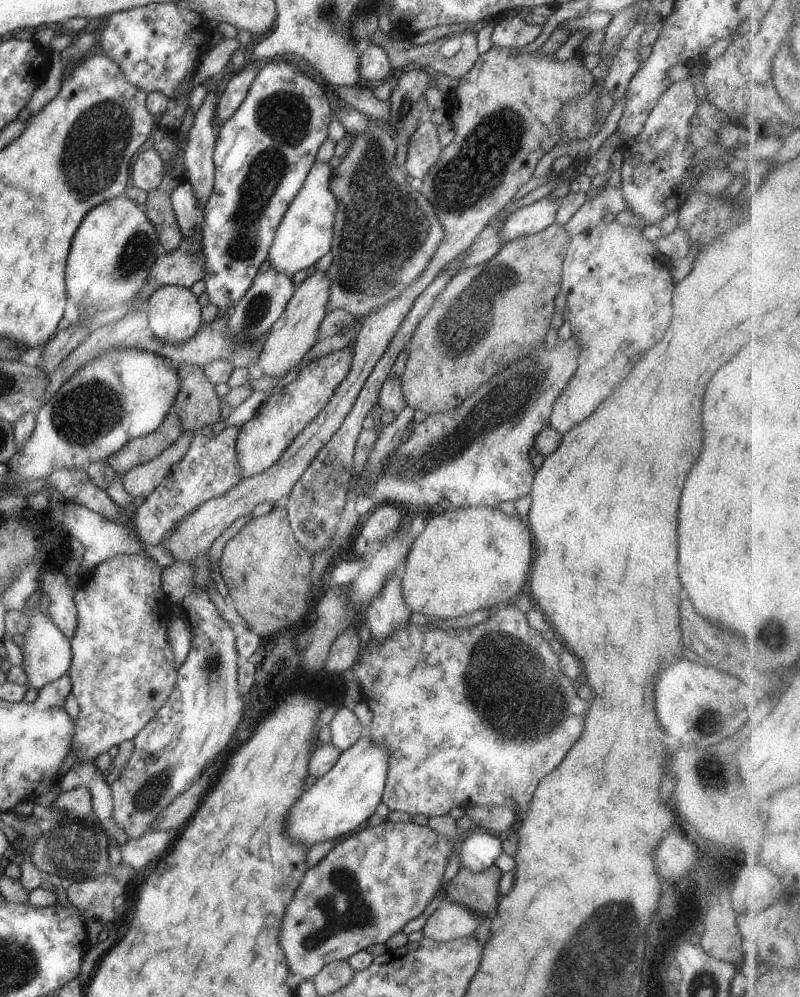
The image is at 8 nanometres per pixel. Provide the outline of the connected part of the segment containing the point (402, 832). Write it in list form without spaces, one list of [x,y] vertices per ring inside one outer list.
[[[387,819],[383,820],[379,826],[374,828],[362,828],[360,832],[356,834],[350,834],[346,840],[338,842],[335,848],[332,848],[326,857],[322,859],[313,868],[308,868],[308,872],[304,874],[296,894],[294,894],[294,900],[290,902],[290,906],[286,906],[286,914],[282,918],[282,930],[280,930],[280,946],[286,954],[286,962],[288,962],[288,968],[292,974],[299,976],[302,981],[310,981],[314,979],[314,976],[327,966],[329,963],[335,961],[348,961],[348,958],[354,956],[358,952],[366,950],[369,946],[375,944],[385,944],[389,938],[403,932],[404,927],[416,916],[423,914],[425,908],[438,894],[438,890],[443,883],[443,875],[445,868],[448,865],[451,858],[455,844],[451,839],[448,839],[445,835],[433,832],[428,826],[418,826],[413,822],[408,824],[390,822]]]

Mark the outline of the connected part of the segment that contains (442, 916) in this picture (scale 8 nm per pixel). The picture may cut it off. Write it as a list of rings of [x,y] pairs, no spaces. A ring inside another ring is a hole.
[[[446,901],[427,918],[422,932],[432,941],[448,943],[473,935],[483,919],[463,905]]]

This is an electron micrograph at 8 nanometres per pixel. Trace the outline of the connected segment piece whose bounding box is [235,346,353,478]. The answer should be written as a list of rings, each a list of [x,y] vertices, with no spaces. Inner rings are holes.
[[[353,347],[332,352],[304,366],[293,382],[269,398],[257,409],[256,415],[239,429],[235,445],[243,477],[251,478],[271,468],[290,444],[311,424],[329,404],[341,381],[348,376],[353,362]]]

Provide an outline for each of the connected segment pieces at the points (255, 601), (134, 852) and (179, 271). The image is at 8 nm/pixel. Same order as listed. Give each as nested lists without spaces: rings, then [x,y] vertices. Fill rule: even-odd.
[[[275,506],[269,514],[252,518],[236,536],[226,542],[220,558],[220,573],[228,586],[228,597],[231,598],[236,611],[249,622],[249,628],[255,624],[263,625],[269,631],[266,635],[283,632],[296,624],[308,611],[308,598],[313,591],[313,558],[295,540],[287,517],[285,506]]]
[[[180,827],[170,828],[166,831],[153,830],[141,838],[130,839],[124,846],[118,846],[122,855],[119,865],[128,864],[130,868],[140,870],[146,864],[150,864],[150,858],[156,860],[162,854],[166,854],[166,850],[174,844],[174,840],[178,836],[180,836]]]
[[[184,239],[179,250],[160,254],[137,298],[144,302],[162,286],[175,285],[190,289],[193,284],[203,280],[205,274],[203,253],[190,253],[188,248],[189,245]]]

